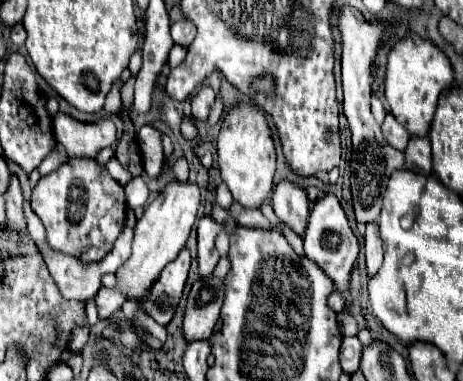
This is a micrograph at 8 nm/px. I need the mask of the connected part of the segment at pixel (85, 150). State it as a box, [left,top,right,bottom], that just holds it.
[52,112,118,158]

